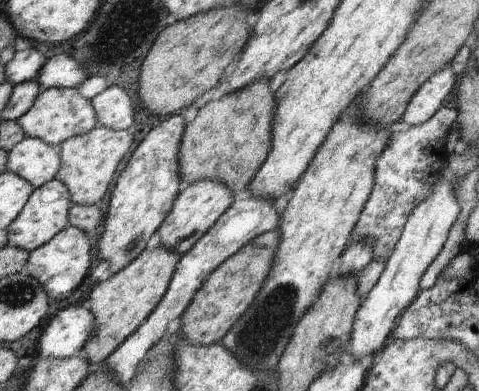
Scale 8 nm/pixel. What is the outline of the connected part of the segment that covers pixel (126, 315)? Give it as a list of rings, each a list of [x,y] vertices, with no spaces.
[[[160,246],[144,250],[136,260],[92,289],[85,304],[92,313],[93,327],[82,348],[91,367],[102,364],[154,312],[179,260],[176,253]]]

